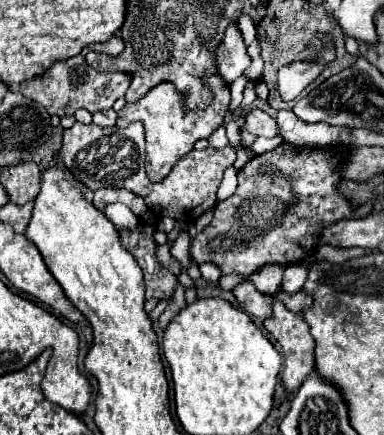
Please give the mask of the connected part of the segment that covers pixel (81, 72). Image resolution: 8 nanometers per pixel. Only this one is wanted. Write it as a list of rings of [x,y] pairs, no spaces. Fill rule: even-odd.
[[[113,35],[105,43],[87,45],[79,55],[69,57],[69,59],[61,59],[61,61],[53,63],[43,75],[37,75],[37,77],[31,77],[31,79],[23,81],[19,85],[19,91],[27,99],[41,103],[47,109],[49,115],[59,115],[59,117],[73,115],[79,107],[87,109],[89,113],[111,109],[113,103],[119,97],[125,95],[125,91],[129,89],[133,77],[127,75],[127,73],[123,73],[123,71],[117,71],[117,73],[99,73],[99,71],[91,69],[85,63],[85,53],[89,53],[89,51],[99,51],[99,53],[107,53],[107,55],[119,55],[123,51],[123,41],[117,35]]]

